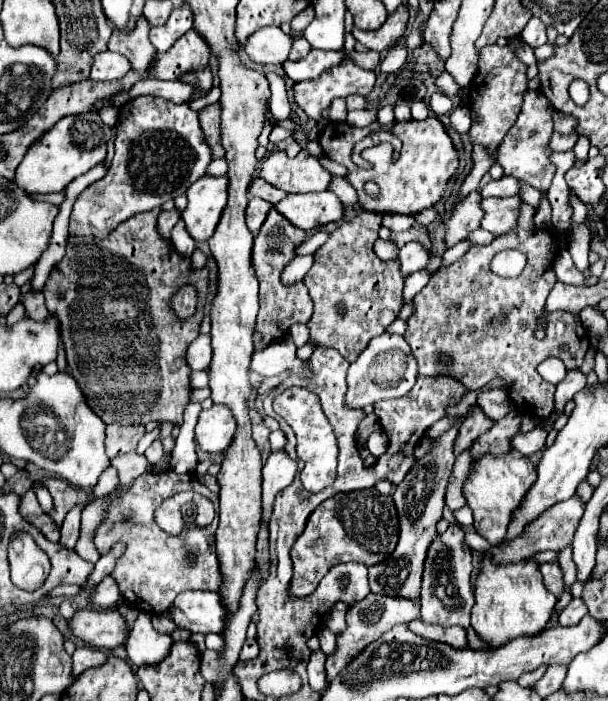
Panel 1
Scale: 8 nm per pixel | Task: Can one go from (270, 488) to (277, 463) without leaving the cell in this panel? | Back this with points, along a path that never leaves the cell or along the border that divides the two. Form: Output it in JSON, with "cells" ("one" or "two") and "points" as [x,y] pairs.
{"cells":"one","points":[[270,475]]}

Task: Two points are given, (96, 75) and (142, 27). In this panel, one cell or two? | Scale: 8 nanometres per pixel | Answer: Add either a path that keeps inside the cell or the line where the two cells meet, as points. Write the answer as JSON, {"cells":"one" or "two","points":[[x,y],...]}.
{"cells":"two","points":[[108,50],[118,52],[123,54],[123,56],[126,56],[130,60],[130,63],[132,64],[131,70]]}

